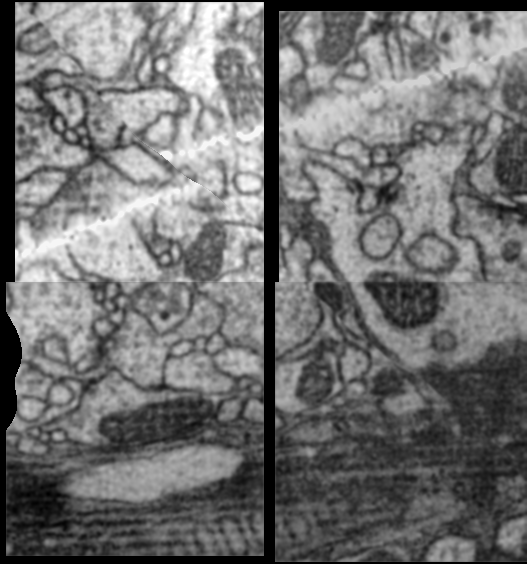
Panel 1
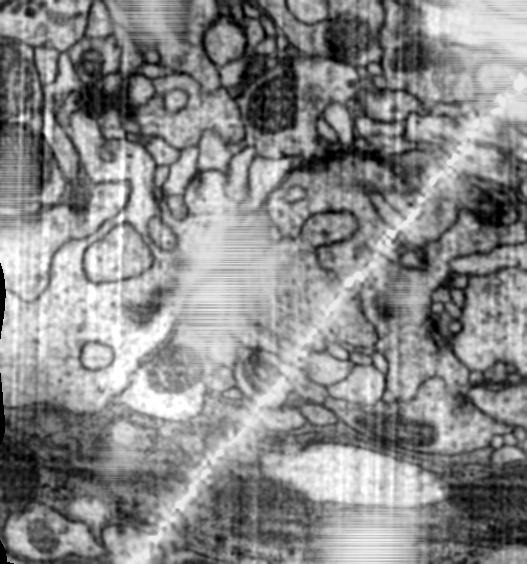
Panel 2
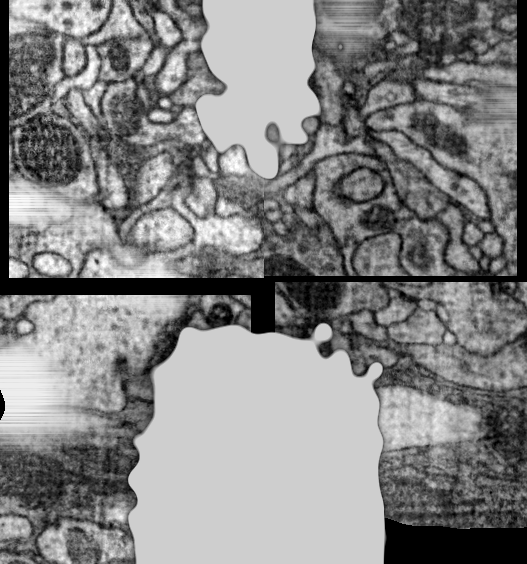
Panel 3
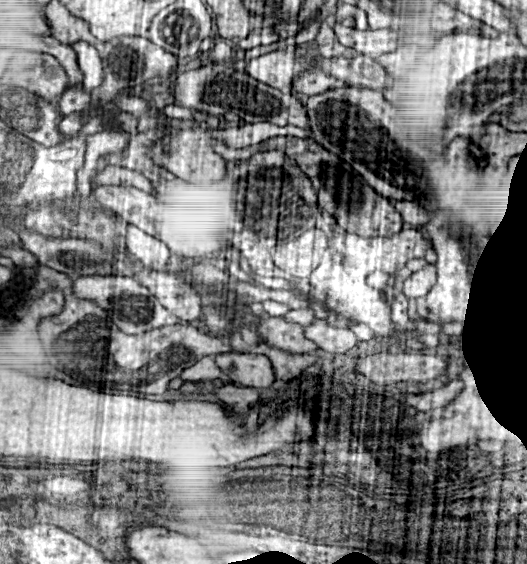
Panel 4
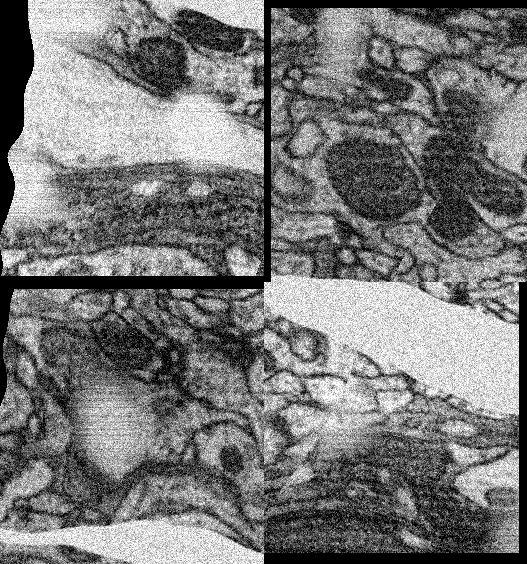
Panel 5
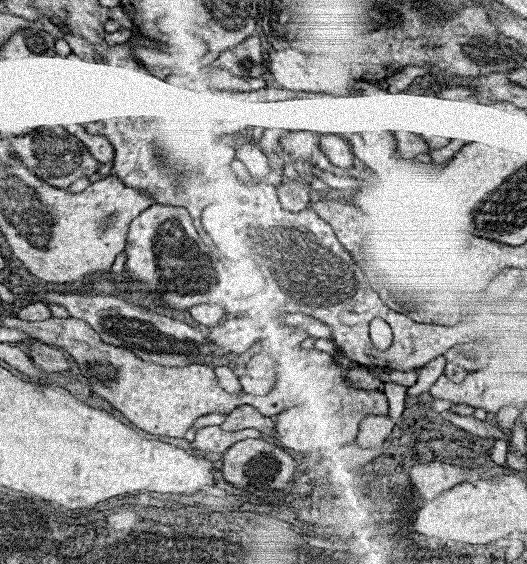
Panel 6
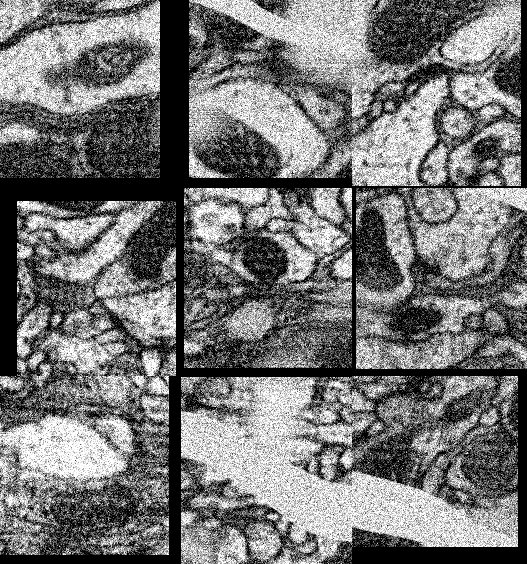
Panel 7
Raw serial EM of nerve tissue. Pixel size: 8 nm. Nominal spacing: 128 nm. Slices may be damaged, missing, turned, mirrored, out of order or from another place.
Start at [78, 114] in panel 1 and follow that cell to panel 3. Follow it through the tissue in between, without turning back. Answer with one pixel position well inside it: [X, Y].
[510, 22]

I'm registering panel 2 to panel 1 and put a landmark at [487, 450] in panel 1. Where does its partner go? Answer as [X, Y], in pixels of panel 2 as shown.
[82, 436]

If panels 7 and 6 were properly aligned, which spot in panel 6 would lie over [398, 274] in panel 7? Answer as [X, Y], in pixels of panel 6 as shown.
[138, 284]

